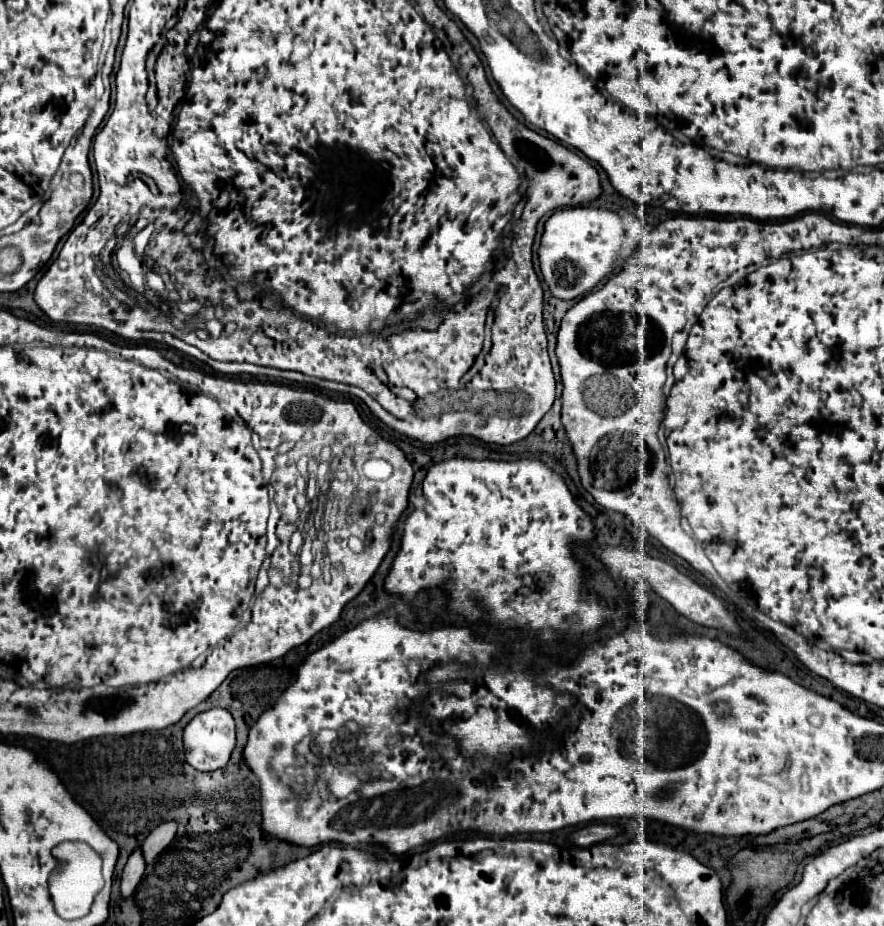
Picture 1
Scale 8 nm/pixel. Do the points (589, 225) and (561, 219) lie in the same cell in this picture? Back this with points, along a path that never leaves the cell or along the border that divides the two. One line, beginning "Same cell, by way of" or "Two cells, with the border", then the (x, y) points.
Same cell, by way of (575, 226)

